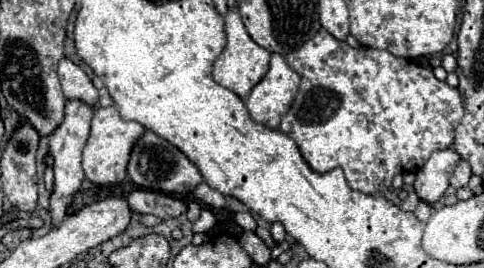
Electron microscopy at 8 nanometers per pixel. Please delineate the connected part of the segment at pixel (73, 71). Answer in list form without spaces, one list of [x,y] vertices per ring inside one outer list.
[[[62,59],[58,65],[58,77],[66,99],[78,99],[90,107],[98,105],[98,91],[88,75],[70,59]]]

